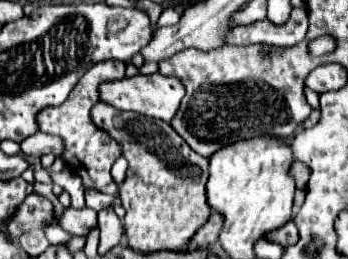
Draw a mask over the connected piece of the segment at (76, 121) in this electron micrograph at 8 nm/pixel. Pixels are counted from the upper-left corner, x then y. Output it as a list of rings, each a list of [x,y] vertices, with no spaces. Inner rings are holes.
[[[102,61],[102,63],[96,63],[78,81],[78,85],[72,89],[70,97],[62,105],[42,109],[38,113],[38,119],[36,119],[38,129],[42,133],[50,133],[50,135],[62,137],[62,141],[64,141],[62,159],[76,175],[82,177],[84,187],[90,187],[90,189],[96,189],[96,191],[102,191],[102,193],[110,193],[110,195],[118,193],[118,185],[114,183],[114,179],[110,175],[110,167],[122,155],[122,147],[120,147],[118,141],[110,139],[110,135],[106,131],[102,131],[100,127],[94,125],[94,121],[90,117],[90,109],[94,107],[94,103],[100,101],[98,87],[102,83],[108,83],[108,81],[124,79],[124,69],[126,69],[126,65],[122,61]]]

